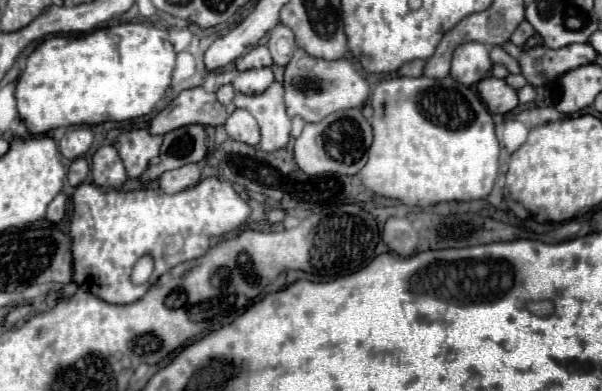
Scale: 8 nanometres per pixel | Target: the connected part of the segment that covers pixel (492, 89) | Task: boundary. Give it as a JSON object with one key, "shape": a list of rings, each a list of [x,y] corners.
{"shape":[[[495,76],[483,78],[479,82],[477,90],[479,90],[481,98],[485,100],[491,114],[509,114],[519,104],[517,90],[513,86],[509,86],[505,80],[499,80]]]}

